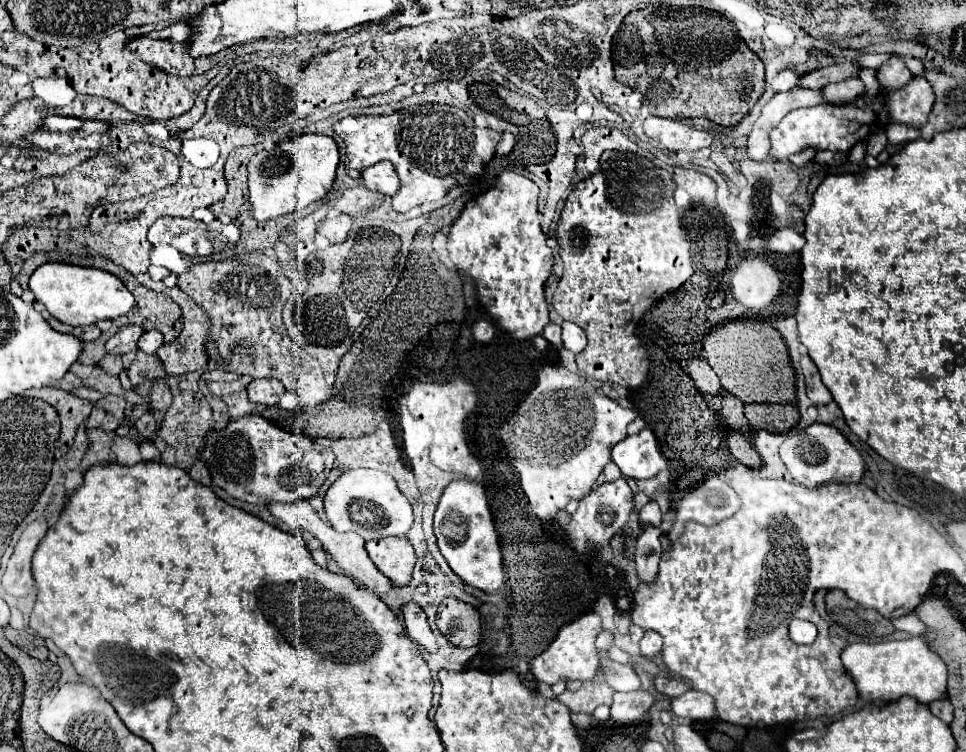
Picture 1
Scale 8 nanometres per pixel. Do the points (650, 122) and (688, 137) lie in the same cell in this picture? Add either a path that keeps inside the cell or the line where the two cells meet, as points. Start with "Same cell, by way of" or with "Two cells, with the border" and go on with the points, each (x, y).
Same cell, by way of (681, 133)

